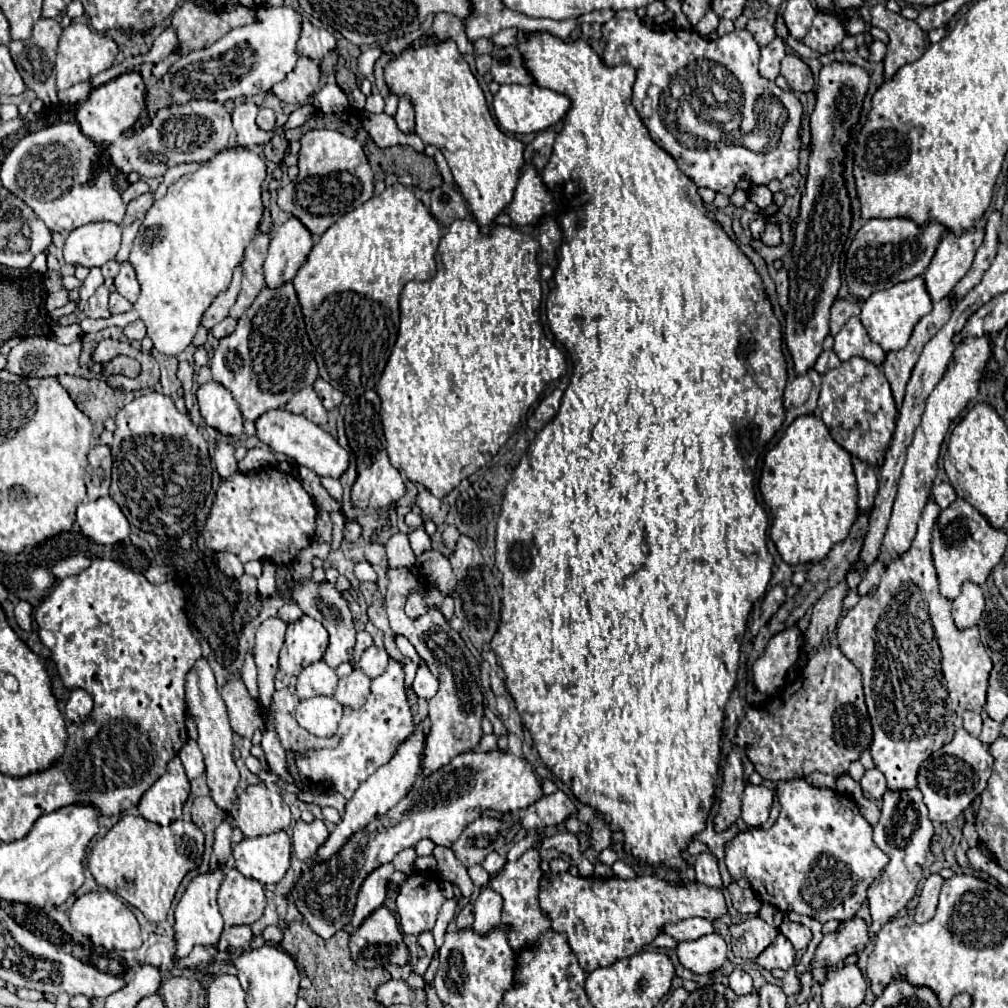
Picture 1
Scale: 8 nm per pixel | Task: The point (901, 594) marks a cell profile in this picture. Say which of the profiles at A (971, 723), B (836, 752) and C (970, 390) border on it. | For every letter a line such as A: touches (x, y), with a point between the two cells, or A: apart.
A: touches (972, 710)
B: touches (862, 690)
C: touches (913, 538)

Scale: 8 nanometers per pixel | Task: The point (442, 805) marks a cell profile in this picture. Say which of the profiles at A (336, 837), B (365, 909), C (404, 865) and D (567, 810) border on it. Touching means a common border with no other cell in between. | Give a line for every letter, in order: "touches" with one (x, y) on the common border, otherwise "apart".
A: touches (369, 822)
B: touches (359, 890)
C: touches (401, 850)
D: touches (534, 801)

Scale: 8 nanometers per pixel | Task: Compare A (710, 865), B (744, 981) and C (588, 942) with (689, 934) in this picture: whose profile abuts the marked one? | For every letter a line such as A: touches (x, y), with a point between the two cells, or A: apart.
A: apart
B: apart
C: touches (685, 919)

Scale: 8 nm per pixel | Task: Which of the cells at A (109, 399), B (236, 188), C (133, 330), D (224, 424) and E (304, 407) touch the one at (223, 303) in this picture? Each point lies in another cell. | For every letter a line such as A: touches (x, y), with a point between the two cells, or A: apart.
A: apart
B: touches (219, 293)
C: apart
D: apart
E: apart

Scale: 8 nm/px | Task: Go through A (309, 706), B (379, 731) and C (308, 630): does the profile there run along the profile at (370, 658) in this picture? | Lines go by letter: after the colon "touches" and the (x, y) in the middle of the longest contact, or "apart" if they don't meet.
A: apart
B: touches (383, 672)
C: apart

